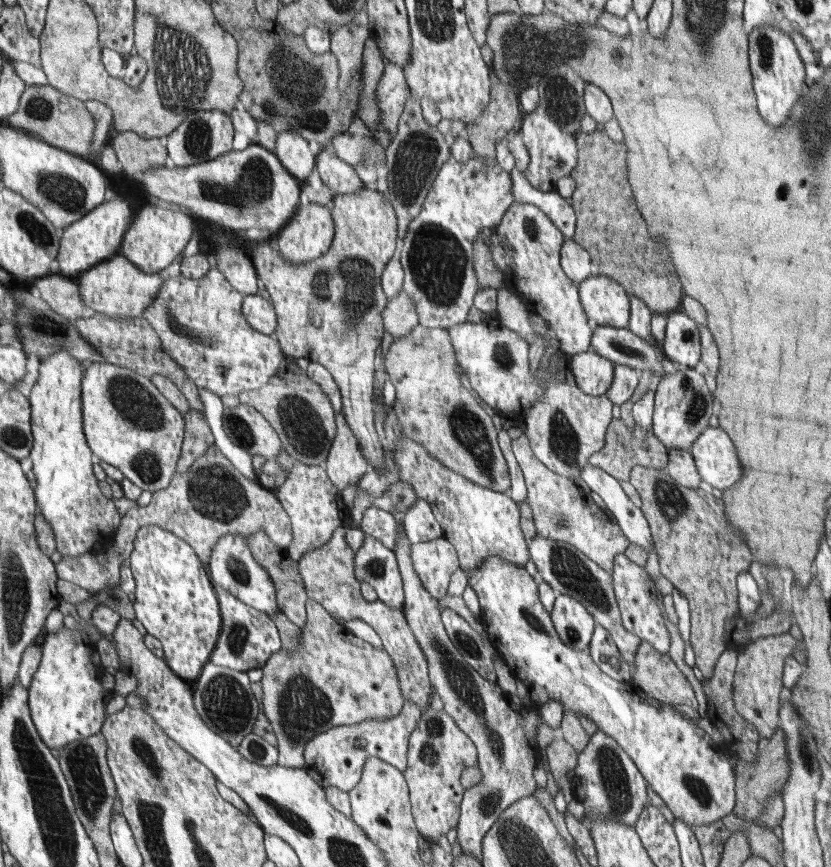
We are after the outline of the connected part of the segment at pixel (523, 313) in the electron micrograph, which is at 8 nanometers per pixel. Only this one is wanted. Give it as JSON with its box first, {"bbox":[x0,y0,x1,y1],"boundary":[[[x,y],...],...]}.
{"bbox":[497,287,536,346],"boundary":[[[506,287],[497,289],[497,317],[510,330],[517,332],[529,346],[536,338],[530,323],[530,312],[518,296]]]}

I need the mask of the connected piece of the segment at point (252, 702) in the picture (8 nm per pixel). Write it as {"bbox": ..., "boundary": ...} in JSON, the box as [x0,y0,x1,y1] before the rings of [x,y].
{"bbox":[192,662,260,749],"boundary":[[[208,662],[199,679],[194,680],[192,692],[195,708],[204,722],[228,741],[228,744],[234,745],[238,749],[247,734],[253,732],[256,714],[260,712],[260,704],[250,690],[248,676],[235,669],[223,668]]]}

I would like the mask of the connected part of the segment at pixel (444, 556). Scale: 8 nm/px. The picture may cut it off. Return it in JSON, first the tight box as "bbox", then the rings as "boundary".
{"bbox":[411,536,459,599],"boundary":[[[444,536],[428,542],[411,543],[411,557],[424,588],[438,599],[444,597],[452,574],[459,568],[459,555],[455,545]]]}

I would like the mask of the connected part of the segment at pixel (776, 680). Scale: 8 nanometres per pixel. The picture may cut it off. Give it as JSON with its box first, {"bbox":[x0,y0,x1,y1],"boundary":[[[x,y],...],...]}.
{"bbox":[733,633,804,738],"boundary":[[[790,633],[760,637],[748,644],[737,656],[736,674],[734,674],[733,701],[736,711],[753,724],[759,737],[770,738],[779,727],[779,704],[785,689],[782,684],[784,661],[798,649],[804,651],[804,642],[798,642]]]}

